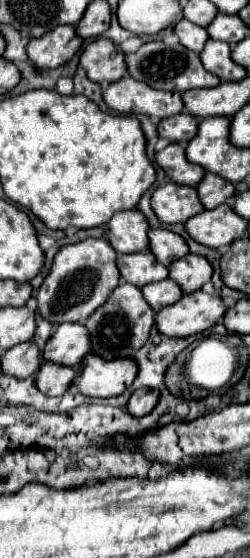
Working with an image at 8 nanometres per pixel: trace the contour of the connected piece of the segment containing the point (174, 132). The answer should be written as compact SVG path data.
M181 112L177 116L171 116L159 122L159 136L169 138L171 142L187 144L193 138L193 134L197 134L197 126L199 126L199 120L193 118L193 114Z

